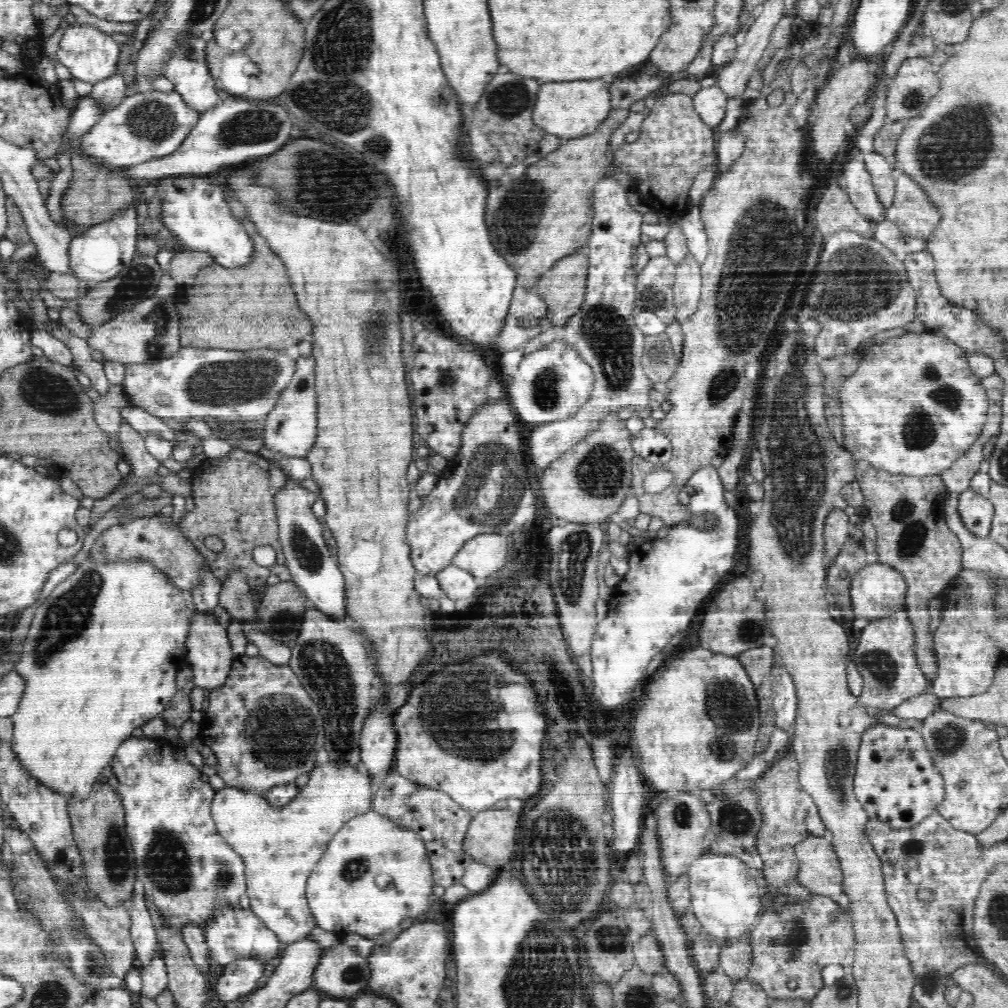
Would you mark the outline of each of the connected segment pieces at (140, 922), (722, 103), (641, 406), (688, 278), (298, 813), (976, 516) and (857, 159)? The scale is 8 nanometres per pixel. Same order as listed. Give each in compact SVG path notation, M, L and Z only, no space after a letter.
M137 885L132 900L129 903L131 918L131 937L136 948L137 964L139 968L146 966L154 957L155 948L159 944L157 929L153 925L148 906L144 902L145 889Z
M718 86L701 88L693 96L693 107L706 124L716 127L725 117L727 100L725 92Z
M612 176L602 177L594 187L593 192L593 214L590 220L591 232L588 236L584 251L588 259L589 270L587 275L587 288L583 306L580 308L570 322L564 327L564 337L593 369L593 390L588 402L572 415L569 419L542 423L531 427L529 439L530 460L538 466L538 471L545 469L550 463L558 460L576 441L582 440L588 433L593 431L602 417L608 416L610 412L618 412L624 408L633 408L635 416L640 416L651 403L649 392L652 388L650 379L644 372L641 360L646 354L646 336L636 327L632 319L632 311L635 310L635 291L638 274L649 260L645 244L640 239L642 226L642 213L628 203L626 189Z
M689 252L687 262L676 266L676 281L673 287L673 302L676 318L682 323L697 310L701 300L701 268Z
M330 760L326 764L316 766L309 776L308 784L299 790L290 805L272 806L264 796L233 786L225 786L216 791L211 801L211 816L218 833L232 846L234 852L242 857L250 910L286 945L307 937L317 927L317 921L306 902L306 880L326 852L326 844L352 818L371 811L373 803L373 776L362 766L359 769L357 766L351 766L350 762Z
M968 488L959 494L958 512L964 526L978 538L989 538L995 513L987 497Z
M859 150L850 154L850 162L844 166L842 181L850 196L850 202L866 220L874 222L876 226L887 218L887 208L882 206L878 193L874 191L862 154Z

